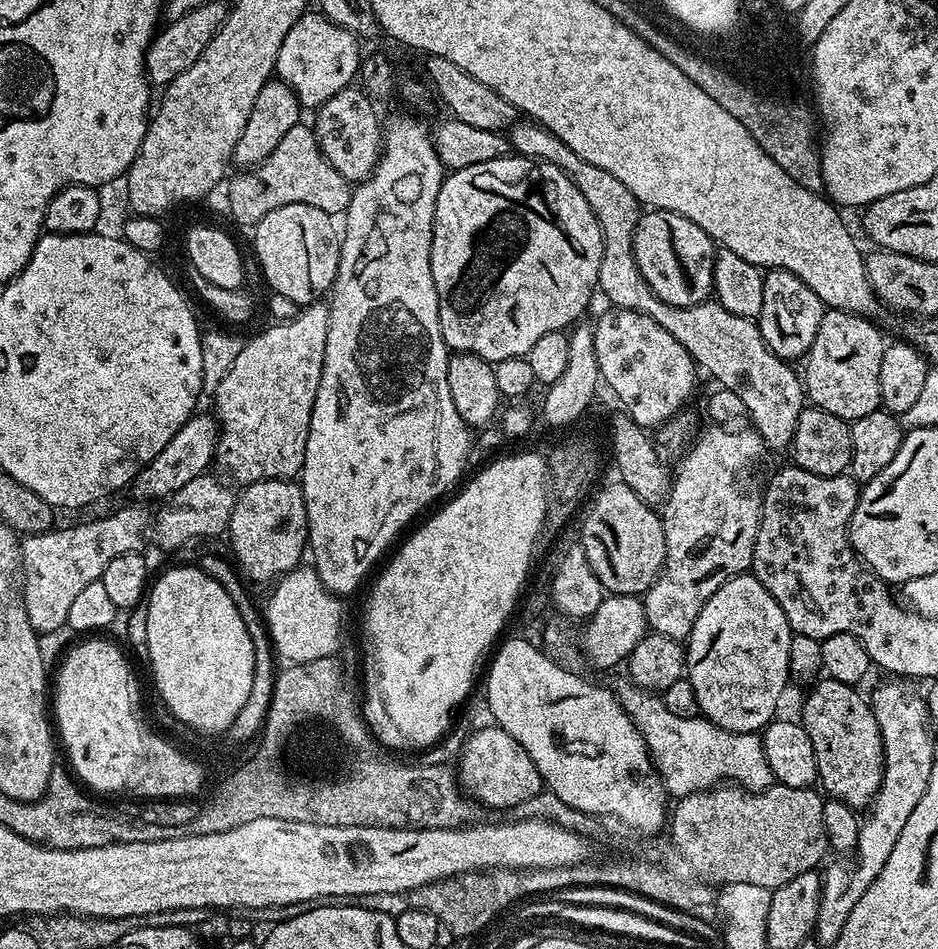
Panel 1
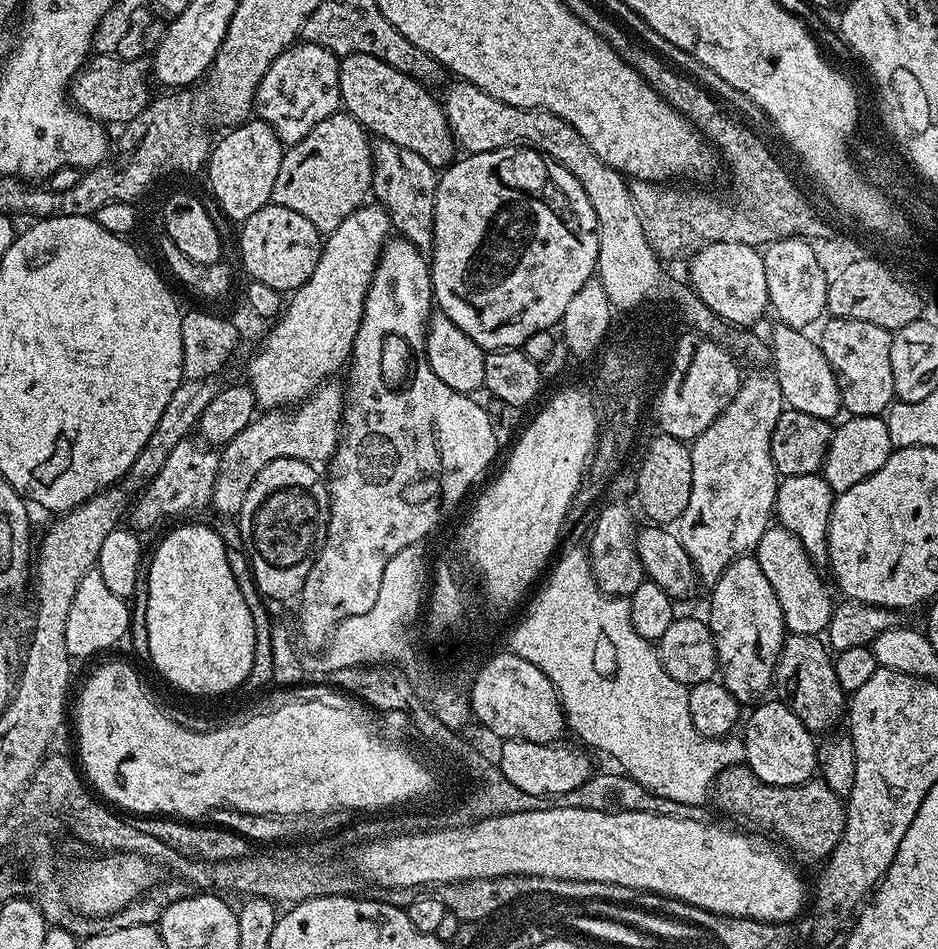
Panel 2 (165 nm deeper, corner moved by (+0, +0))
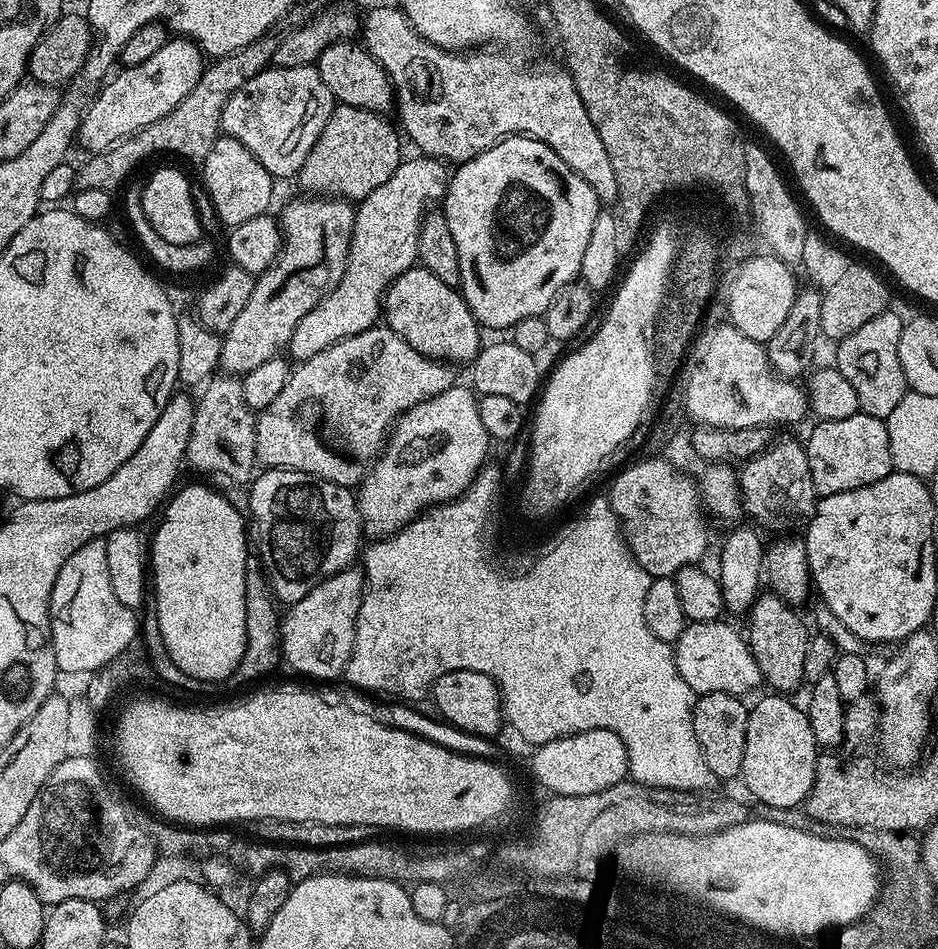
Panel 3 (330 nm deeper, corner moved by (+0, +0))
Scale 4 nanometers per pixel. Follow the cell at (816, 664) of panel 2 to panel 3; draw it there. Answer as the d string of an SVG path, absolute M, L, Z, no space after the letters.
M768 590L756 597L750 611L747 613L748 632L746 628L746 639L749 648L752 649L752 656L758 662L758 670L761 677L769 684L769 689L775 690L780 694L792 694L799 684L804 680L803 667L806 663L806 652L808 641L810 639L810 631L804 625L804 620L799 616L797 609L793 605L788 604L780 596L777 596L773 591Z

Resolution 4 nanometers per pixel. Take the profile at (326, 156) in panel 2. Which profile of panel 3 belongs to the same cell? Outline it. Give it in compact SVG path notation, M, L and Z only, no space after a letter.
M337 103L326 126L322 126L318 142L314 142L310 154L306 154L306 162L300 167L298 181L300 180L301 186L305 188L303 191L313 197L343 198L349 202L359 202L374 194L374 190L378 190L378 186L382 186L382 182L386 182L386 178L390 178L390 174L394 174L394 170L398 170L402 163L401 133L395 127L392 129L384 120L387 119L381 113Z

